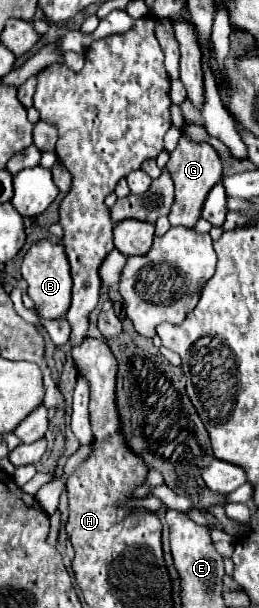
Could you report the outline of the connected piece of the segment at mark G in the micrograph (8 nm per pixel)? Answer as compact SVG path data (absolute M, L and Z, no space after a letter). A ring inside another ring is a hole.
M183 134L179 138L177 148L171 152L171 158L169 158L165 170L171 174L171 178L175 182L175 202L173 202L171 212L169 212L169 222L171 222L171 226L193 228L195 222L201 216L201 208L203 208L203 202L205 202L209 190L217 182L221 182L221 178L223 178L223 168L221 168L219 154L211 144L193 142Z

